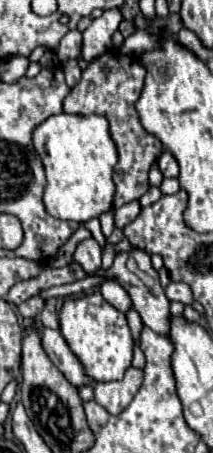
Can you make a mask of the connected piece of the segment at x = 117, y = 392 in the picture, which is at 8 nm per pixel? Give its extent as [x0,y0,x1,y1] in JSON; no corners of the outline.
[94,368,142,414]

